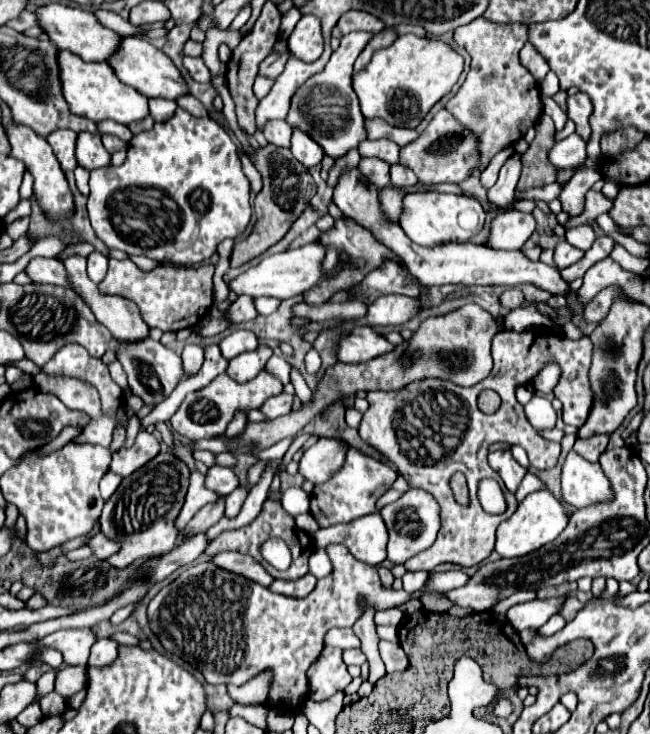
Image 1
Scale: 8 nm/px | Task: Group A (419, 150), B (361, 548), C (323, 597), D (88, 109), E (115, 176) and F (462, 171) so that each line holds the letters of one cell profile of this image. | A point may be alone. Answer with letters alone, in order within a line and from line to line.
A F
B
C
D
E

